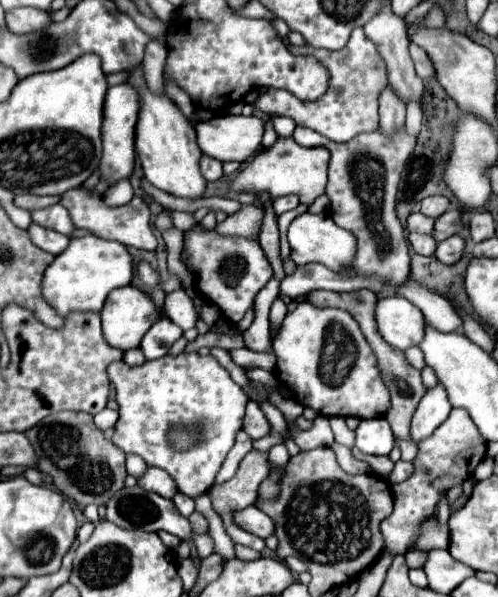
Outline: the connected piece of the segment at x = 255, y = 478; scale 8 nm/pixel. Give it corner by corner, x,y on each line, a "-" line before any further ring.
252,451
250,455
244,457
242,465
238,467
238,473
236,473
230,481
226,481
226,483
222,483
222,485
218,485
218,487
212,487
212,489
208,491
208,495
210,495
210,499
212,499
212,507
214,507
214,511
222,517
224,527
226,527
228,535
232,537
232,541
234,541
234,543
240,543
240,545
244,545
244,547
250,547
250,549
254,549
254,551
262,551
262,549
264,549
264,539
254,537
252,533
246,533
244,529
236,527
236,525
232,523
232,513
238,511
238,509
244,509
244,507
254,505
254,501
256,501
256,489
258,489
258,485
260,485
268,475
270,475
268,455
266,455
266,453

